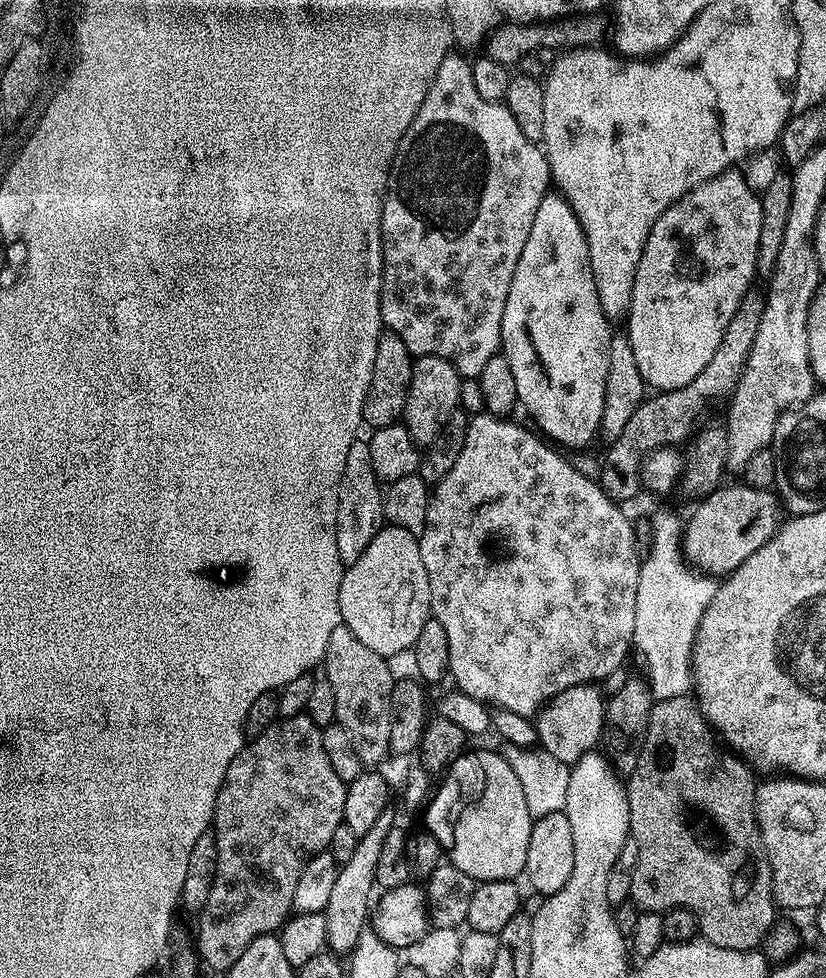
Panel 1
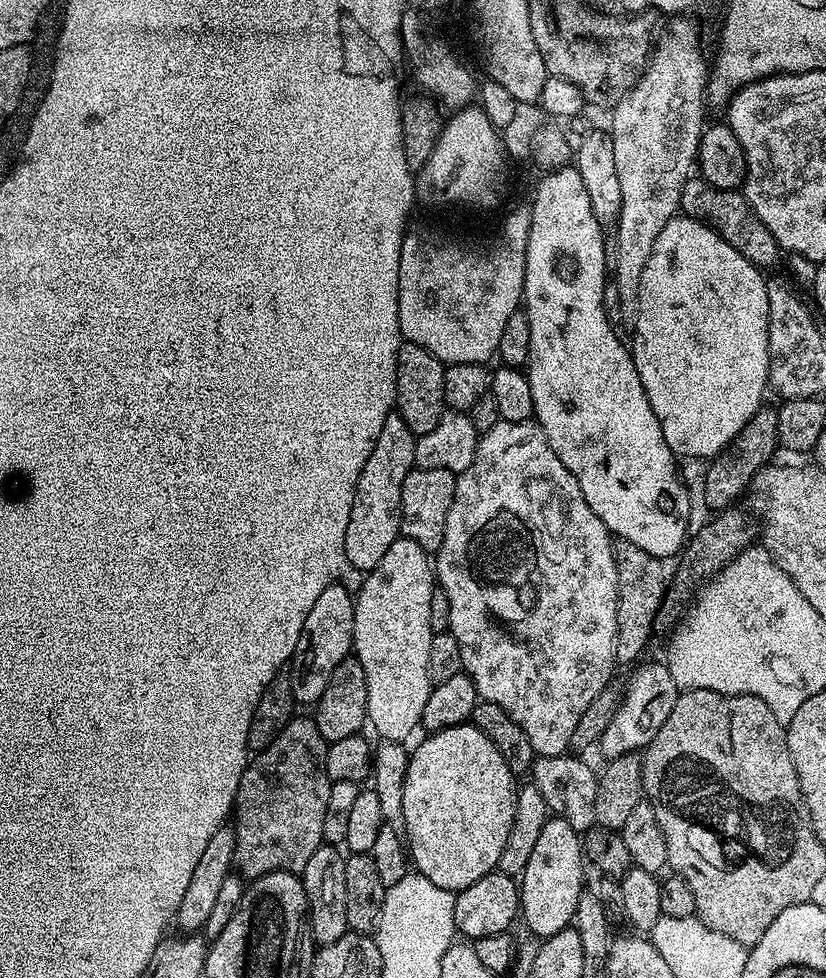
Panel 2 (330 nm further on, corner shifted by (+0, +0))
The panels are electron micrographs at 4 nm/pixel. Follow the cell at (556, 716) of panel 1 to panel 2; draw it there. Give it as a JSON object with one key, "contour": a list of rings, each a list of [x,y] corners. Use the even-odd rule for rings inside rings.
{"contour":[[[667,663],[643,664],[629,678],[628,689],[626,686],[620,696],[620,708],[599,738],[598,748],[605,752],[605,757],[625,756],[628,752],[639,753],[647,748],[654,734],[662,730],[662,722],[666,722],[670,710],[674,710],[678,689]]]}

